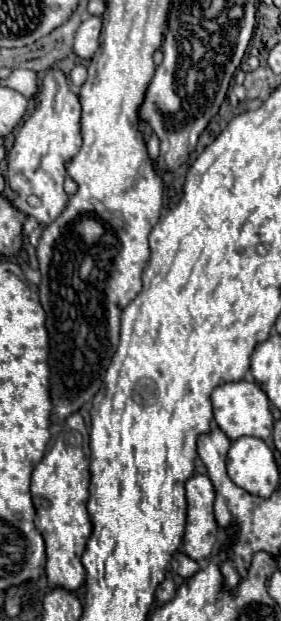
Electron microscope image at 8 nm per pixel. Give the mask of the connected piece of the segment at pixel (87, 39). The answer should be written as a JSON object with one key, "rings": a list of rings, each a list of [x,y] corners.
{"rings":[[[91,16],[87,18],[75,34],[75,54],[79,58],[89,60],[95,54],[95,48],[99,46],[99,32],[101,32],[101,18],[99,16]]]}

